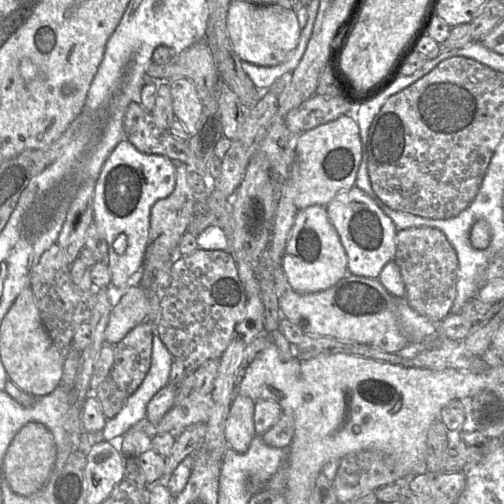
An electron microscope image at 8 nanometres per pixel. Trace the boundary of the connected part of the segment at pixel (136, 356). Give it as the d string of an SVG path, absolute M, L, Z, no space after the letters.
M143 321L132 328L121 341L115 345L114 364L110 374L99 385L96 398L101 404L106 419L115 417L145 378L151 364L152 339L155 326L151 321Z

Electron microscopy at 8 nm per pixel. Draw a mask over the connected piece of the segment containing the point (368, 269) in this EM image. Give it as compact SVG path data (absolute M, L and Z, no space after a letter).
M356 186L337 195L326 211L347 254L348 273L378 279L383 267L395 256L398 229L393 221Z

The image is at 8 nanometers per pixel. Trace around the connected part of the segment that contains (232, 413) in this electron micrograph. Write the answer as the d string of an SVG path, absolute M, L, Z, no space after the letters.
M235 394L226 420L225 437L227 448L239 453L246 452L257 435L254 428L255 402L240 394Z

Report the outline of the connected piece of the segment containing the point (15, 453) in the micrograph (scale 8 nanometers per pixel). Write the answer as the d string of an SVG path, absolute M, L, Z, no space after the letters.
M41 423L23 426L10 443L2 463L2 478L11 490L22 496L37 493L46 483L55 464L57 447L52 433Z

